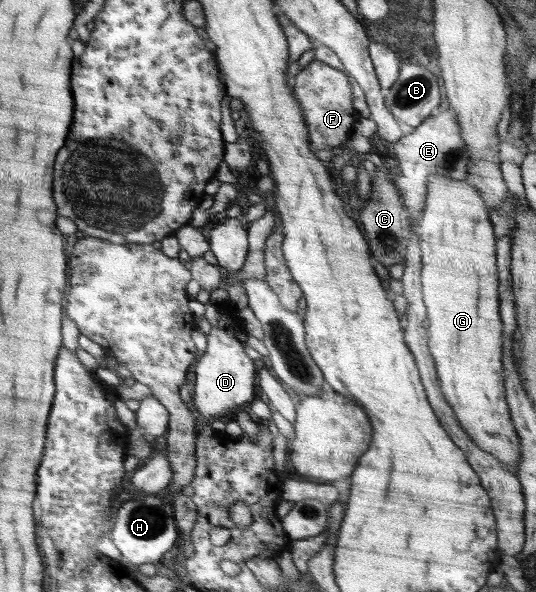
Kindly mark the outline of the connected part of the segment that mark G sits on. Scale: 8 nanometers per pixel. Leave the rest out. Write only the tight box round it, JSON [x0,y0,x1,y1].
[417,173,520,471]

